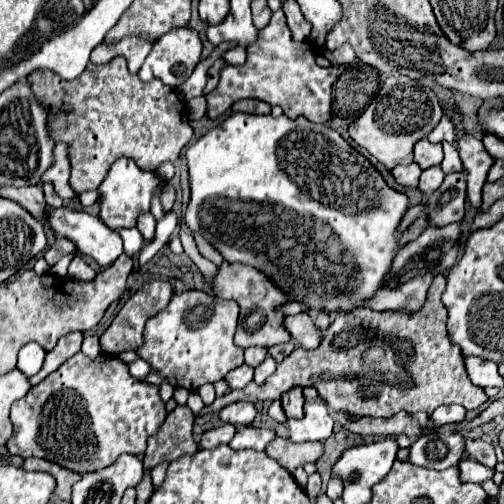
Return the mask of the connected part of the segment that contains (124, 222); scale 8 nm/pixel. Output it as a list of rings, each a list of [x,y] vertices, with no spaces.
[[[118,158],[104,182],[100,184],[98,192],[100,192],[100,200],[98,200],[98,206],[100,206],[100,220],[110,228],[110,230],[122,230],[122,228],[134,228],[138,224],[138,218],[146,212],[150,212],[150,202],[152,202],[152,196],[162,196],[164,192],[164,186],[168,182],[158,176],[156,172],[148,172],[148,170],[142,170],[134,160],[130,158]]]

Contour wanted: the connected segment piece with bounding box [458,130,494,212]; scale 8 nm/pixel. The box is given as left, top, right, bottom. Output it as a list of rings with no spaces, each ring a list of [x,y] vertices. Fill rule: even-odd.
[[[466,130],[458,132],[458,152],[460,158],[464,160],[464,168],[468,170],[468,202],[476,212],[480,212],[482,186],[486,182],[488,170],[494,164],[494,160],[486,152],[482,140],[478,140]]]

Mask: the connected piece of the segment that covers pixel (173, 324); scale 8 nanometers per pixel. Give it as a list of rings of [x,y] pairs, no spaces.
[[[186,290],[176,294],[164,312],[148,320],[144,328],[144,348],[136,350],[140,358],[150,362],[154,368],[146,382],[158,386],[164,378],[168,378],[174,388],[194,392],[206,382],[222,380],[230,370],[244,362],[244,350],[234,344],[238,316],[240,306],[234,300],[220,300],[212,292]]]

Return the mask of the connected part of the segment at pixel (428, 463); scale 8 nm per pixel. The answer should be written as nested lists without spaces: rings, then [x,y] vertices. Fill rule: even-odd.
[[[434,432],[420,436],[410,446],[408,462],[432,470],[456,466],[464,454],[464,436],[460,432]]]

